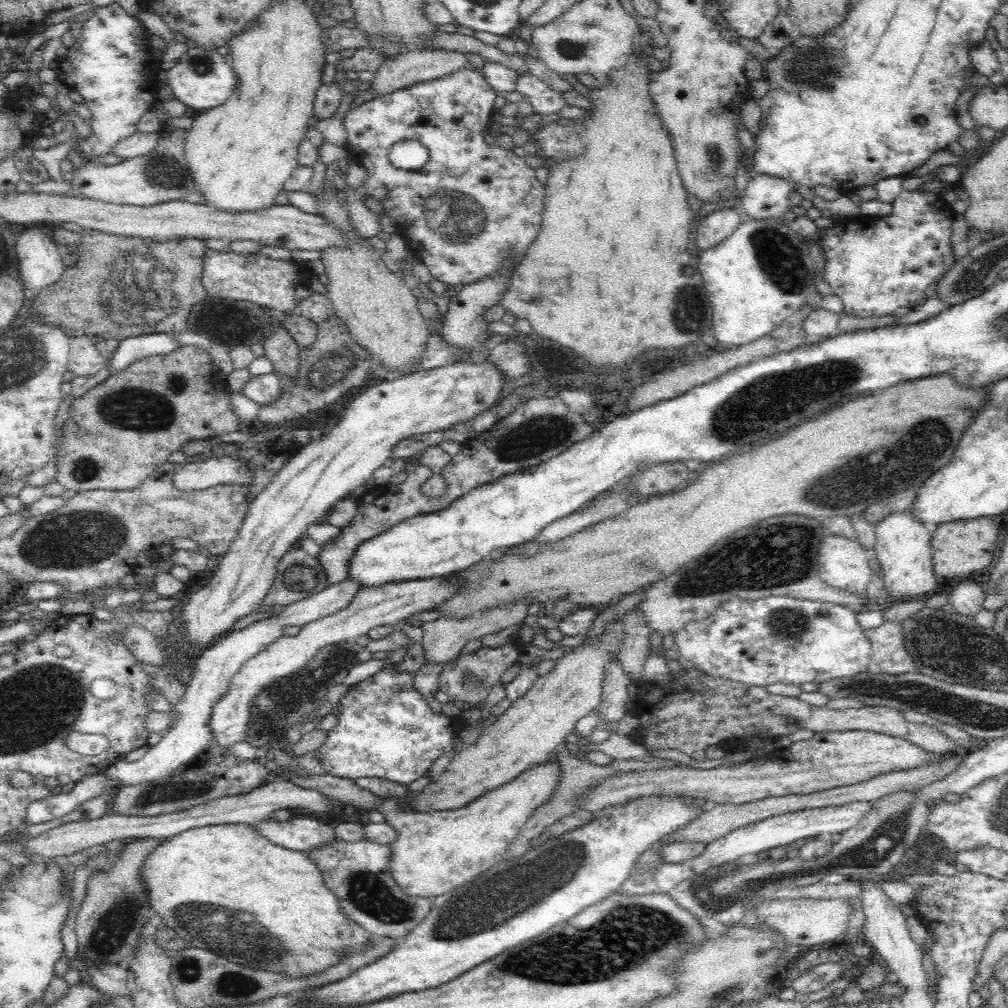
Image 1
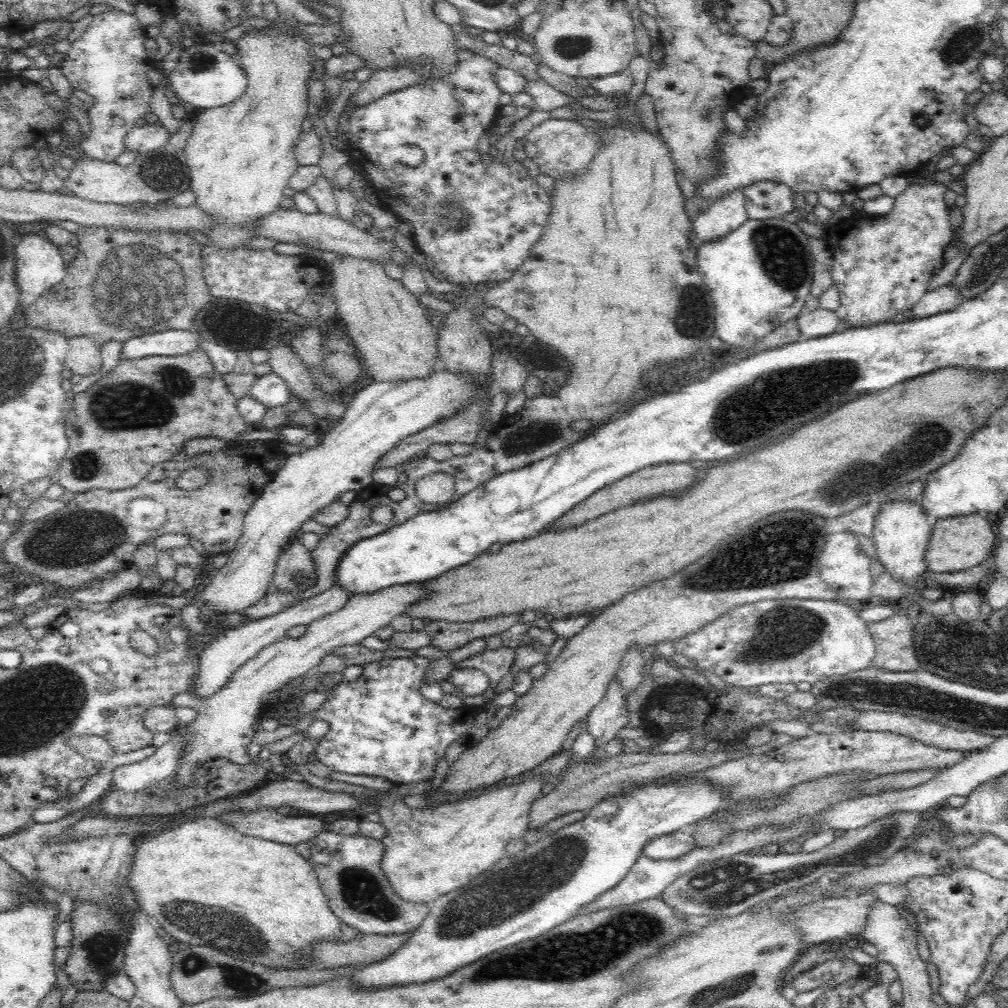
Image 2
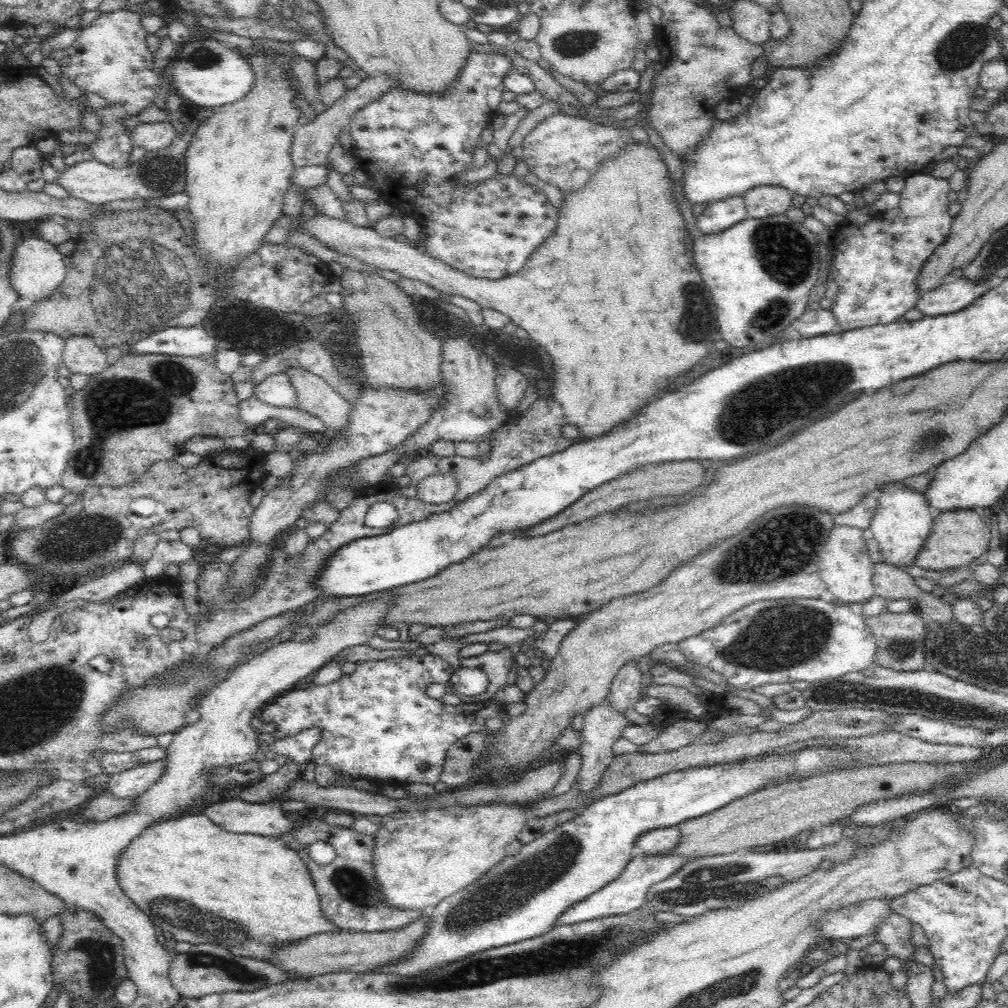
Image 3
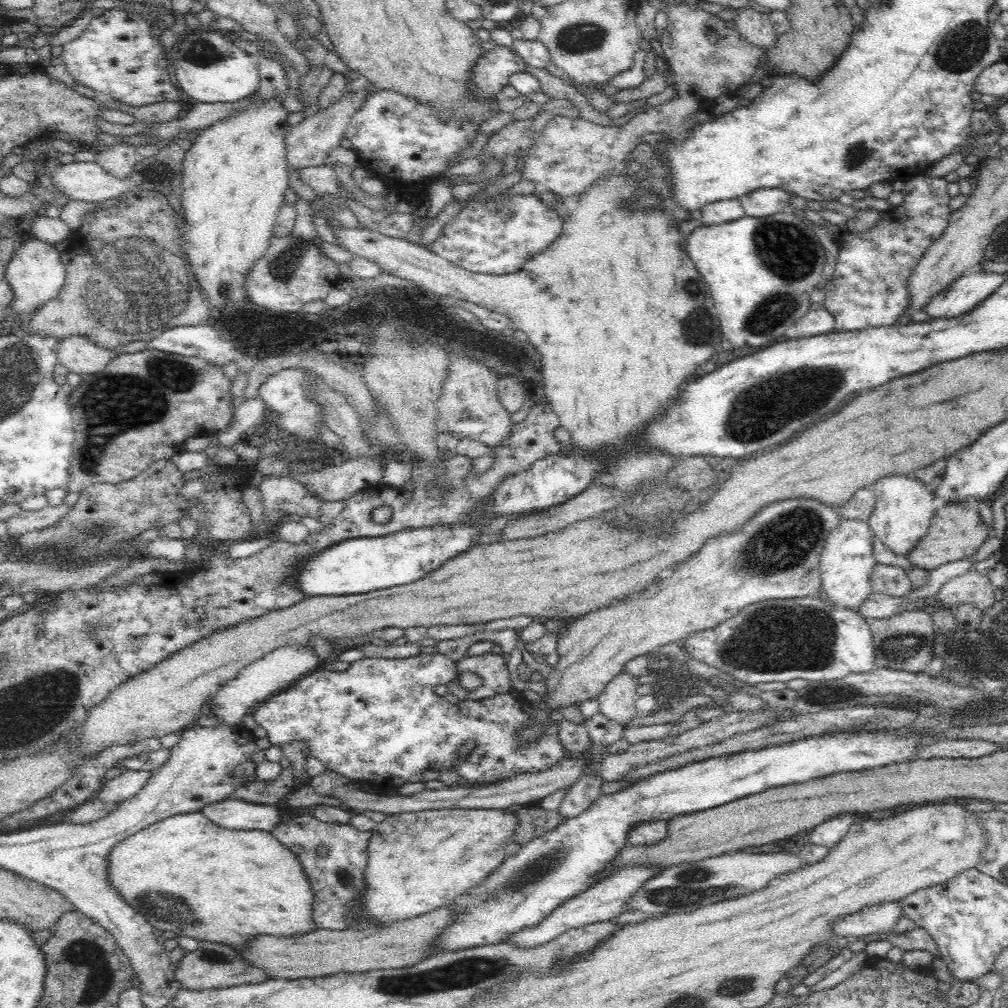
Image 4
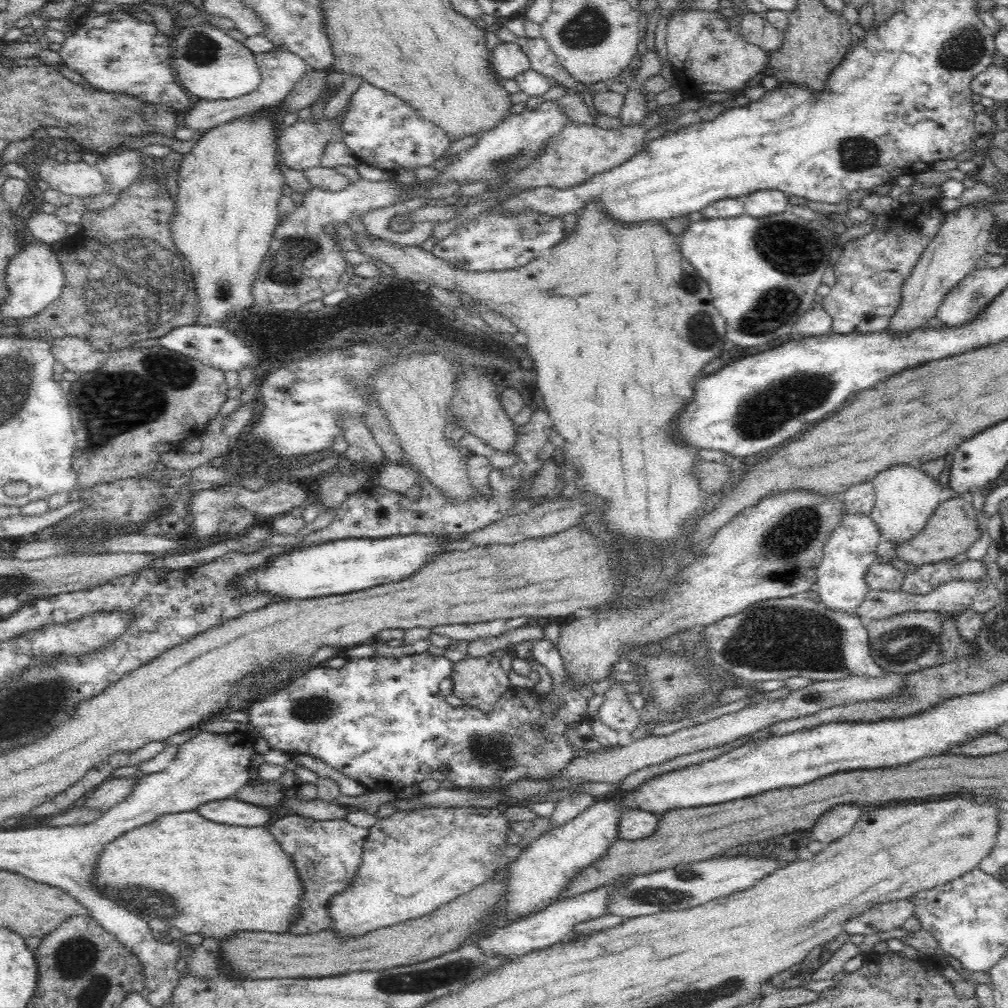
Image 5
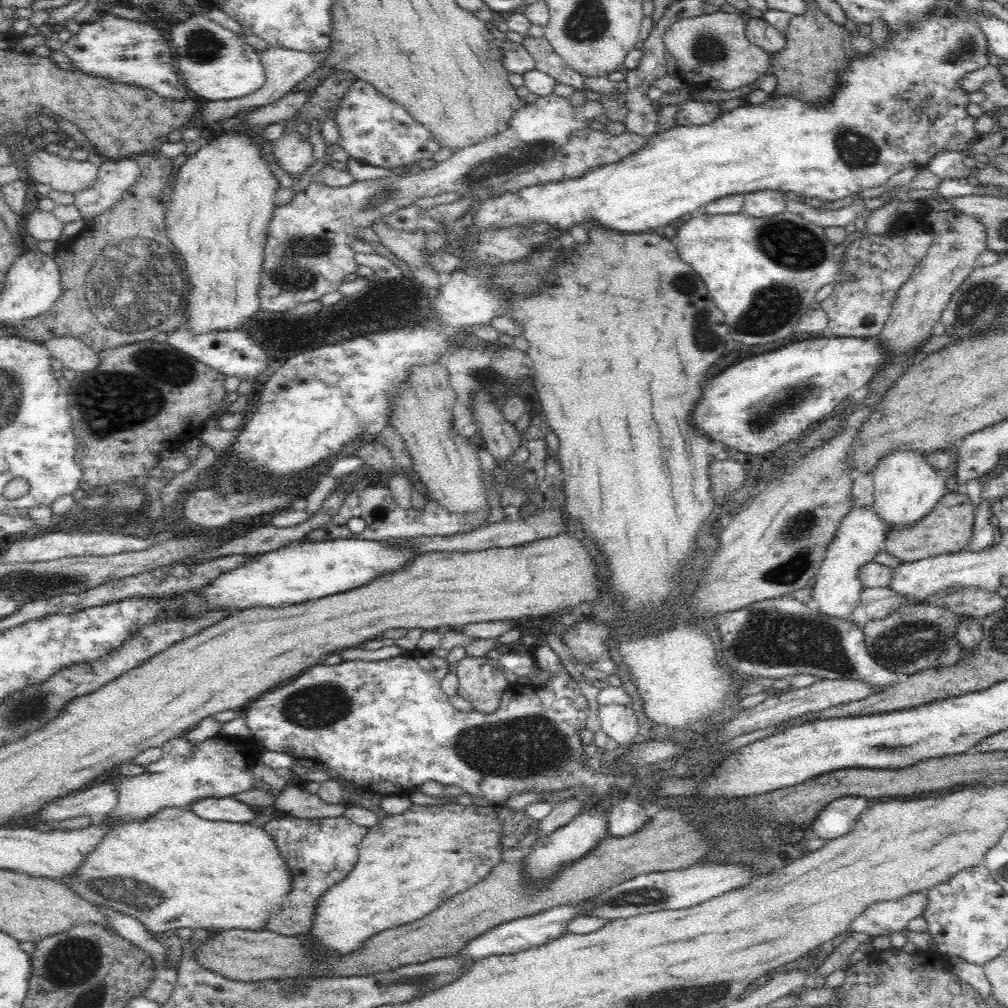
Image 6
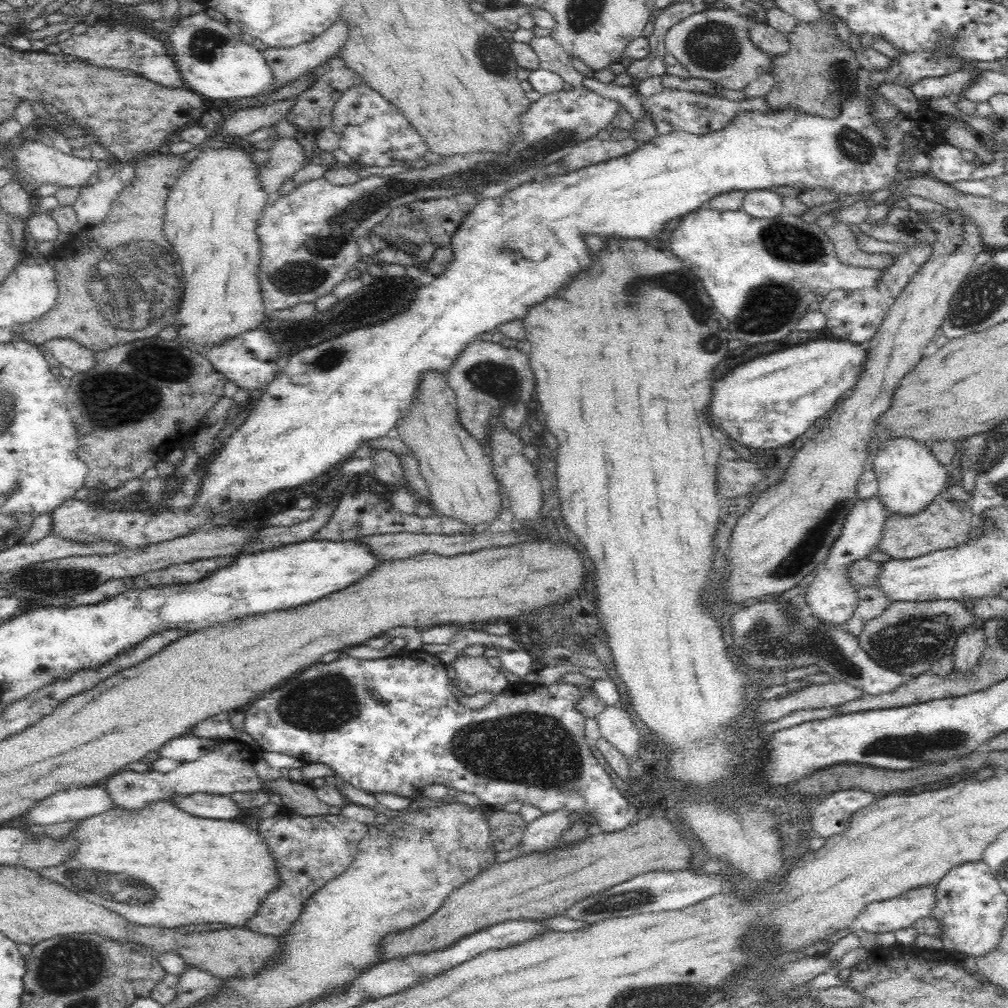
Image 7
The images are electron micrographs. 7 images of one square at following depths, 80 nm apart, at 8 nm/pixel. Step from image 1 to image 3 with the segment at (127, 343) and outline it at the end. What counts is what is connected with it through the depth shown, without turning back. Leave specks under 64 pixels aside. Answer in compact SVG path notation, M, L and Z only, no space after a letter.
M174 326L168 330L160 330L158 334L151 334L146 338L132 344L132 353L138 354L172 354L172 356L214 356L217 350L224 346L218 346L216 338L208 334L204 326Z

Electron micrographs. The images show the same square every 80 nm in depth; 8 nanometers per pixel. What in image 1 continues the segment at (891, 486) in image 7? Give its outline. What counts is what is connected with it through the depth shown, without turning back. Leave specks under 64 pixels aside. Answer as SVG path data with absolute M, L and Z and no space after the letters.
M912 510L902 511L900 513L888 514L883 520L875 525L876 543L874 552L879 564L884 572L884 585L887 590L889 601L897 603L899 601L908 601L916 598L926 598L928 595L934 594L939 587L937 584L938 576L933 572L931 556L931 536L932 529L924 526L920 519L916 519L912 515Z

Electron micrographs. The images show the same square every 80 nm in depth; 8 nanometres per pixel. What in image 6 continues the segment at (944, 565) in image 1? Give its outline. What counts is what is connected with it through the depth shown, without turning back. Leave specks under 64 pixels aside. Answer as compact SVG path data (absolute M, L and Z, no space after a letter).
M957 490L944 494L918 523L904 527L888 527L882 550L902 562L914 563L920 558L952 553L968 548L971 543L976 506L966 493Z

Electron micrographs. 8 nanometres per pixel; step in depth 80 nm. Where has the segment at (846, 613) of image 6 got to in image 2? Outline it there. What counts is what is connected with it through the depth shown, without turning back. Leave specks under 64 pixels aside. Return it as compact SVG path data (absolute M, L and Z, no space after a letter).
M848 530L830 534L819 556L820 579L834 590L837 600L848 598L853 600L856 606L867 604L867 600L873 596L871 560L861 549L858 539L857 534Z

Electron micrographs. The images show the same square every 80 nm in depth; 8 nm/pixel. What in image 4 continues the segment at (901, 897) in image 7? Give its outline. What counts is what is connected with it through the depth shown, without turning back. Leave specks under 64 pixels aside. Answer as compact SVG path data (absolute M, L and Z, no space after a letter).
M899 901L876 903L836 919L832 924L834 936L863 937L887 932L903 916Z

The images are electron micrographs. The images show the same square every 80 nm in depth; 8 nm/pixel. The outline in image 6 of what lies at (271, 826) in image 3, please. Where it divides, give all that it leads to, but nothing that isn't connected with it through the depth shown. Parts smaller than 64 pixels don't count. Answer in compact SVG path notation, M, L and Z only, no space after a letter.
M232 797L198 798L188 809L196 813L196 816L210 821L251 823L256 818L256 812L251 806Z

